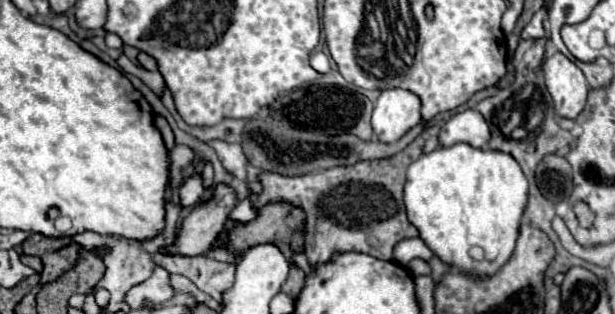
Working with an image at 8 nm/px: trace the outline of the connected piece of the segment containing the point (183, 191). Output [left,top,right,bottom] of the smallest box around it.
[180,172,204,206]

